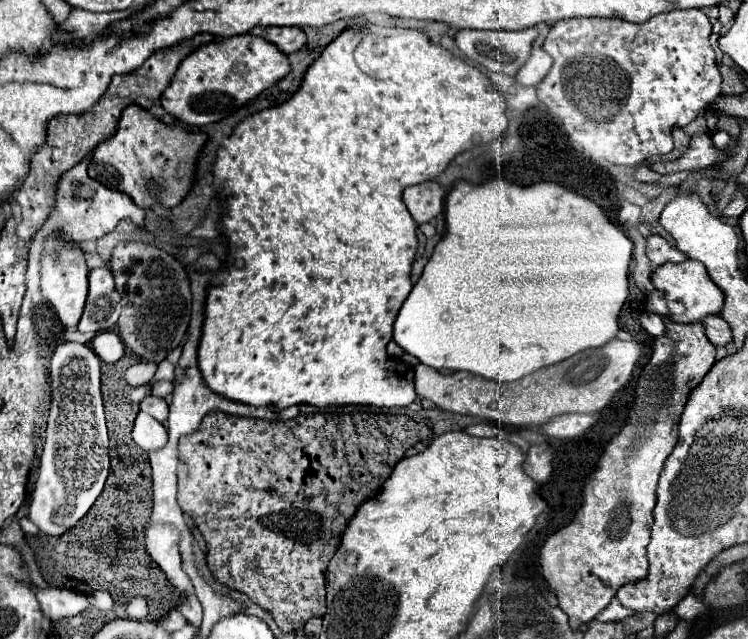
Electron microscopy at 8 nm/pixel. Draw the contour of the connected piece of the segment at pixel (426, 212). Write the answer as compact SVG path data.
M428 180L406 188L402 194L402 200L408 212L412 214L412 218L416 220L416 224L424 224L440 214L444 196L446 196L446 190L438 182Z

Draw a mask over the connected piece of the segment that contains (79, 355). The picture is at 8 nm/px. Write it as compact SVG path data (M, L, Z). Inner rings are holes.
M64 342L50 360L50 388L52 402L48 410L44 450L40 454L38 480L30 500L30 520L50 536L60 536L70 530L102 494L108 470L108 428L102 406L102 394L86 394L78 390L78 366L76 366L76 390L72 390L72 360L92 360L92 366L84 366L84 382L80 390L100 390L100 358L86 344ZM96 360L96 366L94 366Z

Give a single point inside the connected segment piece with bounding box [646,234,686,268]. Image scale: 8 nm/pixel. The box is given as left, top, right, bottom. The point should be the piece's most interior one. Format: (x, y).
(659, 252)

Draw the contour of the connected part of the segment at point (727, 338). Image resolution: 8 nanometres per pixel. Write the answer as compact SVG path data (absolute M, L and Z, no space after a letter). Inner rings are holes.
M710 316L702 320L704 330L708 340L714 346L726 346L728 342L732 342L732 334L730 334L730 326L726 326L726 322L720 316Z

